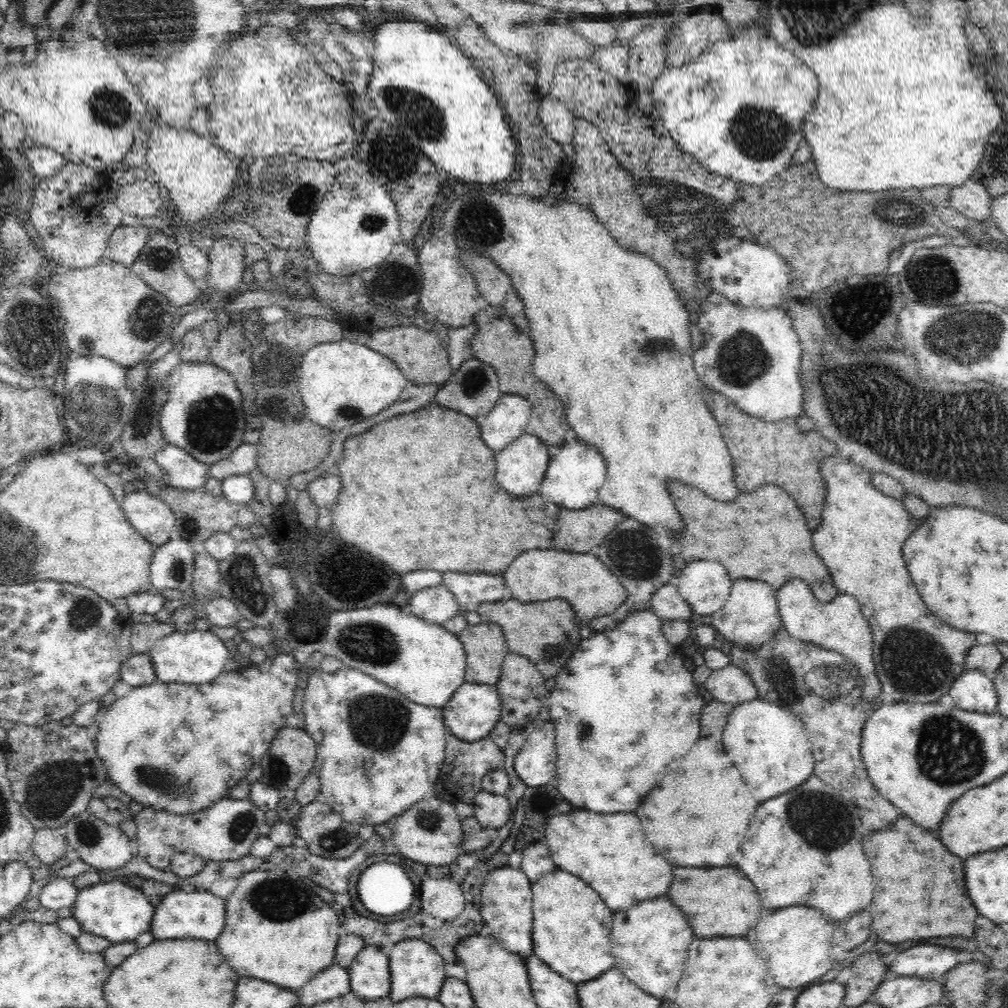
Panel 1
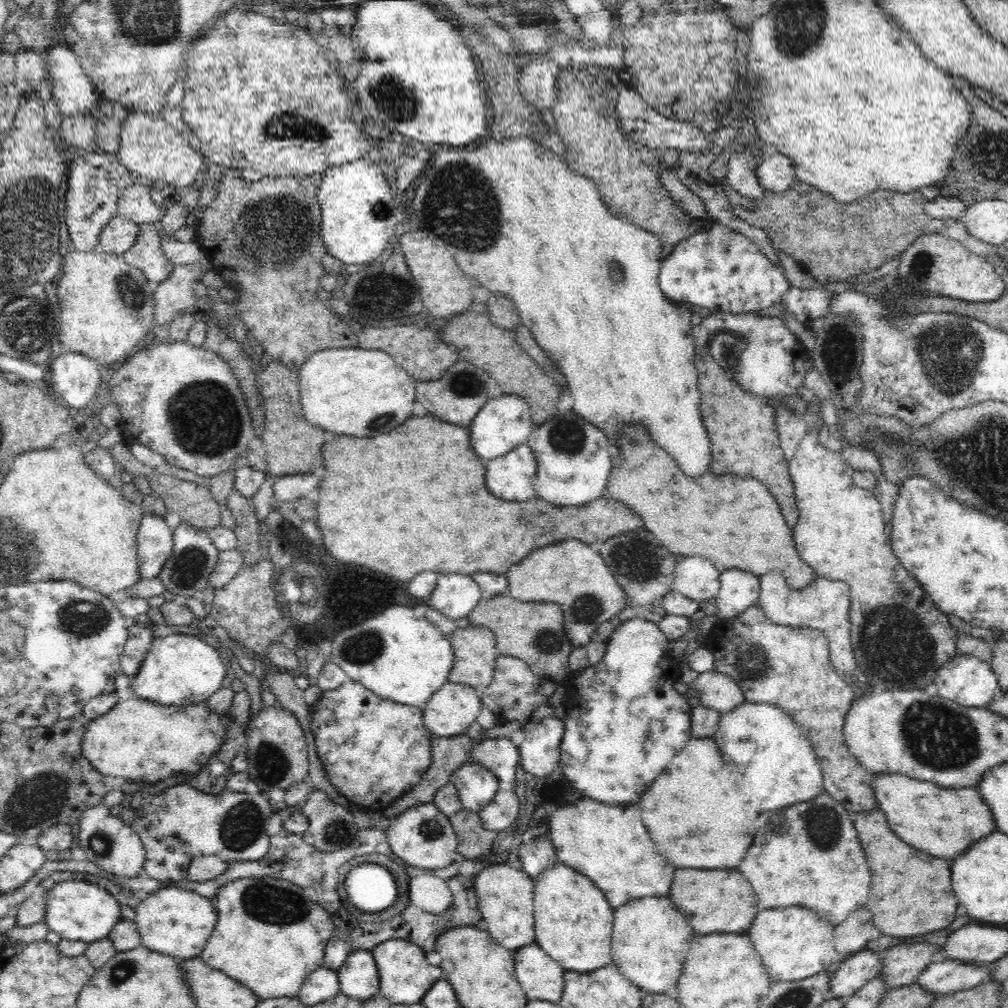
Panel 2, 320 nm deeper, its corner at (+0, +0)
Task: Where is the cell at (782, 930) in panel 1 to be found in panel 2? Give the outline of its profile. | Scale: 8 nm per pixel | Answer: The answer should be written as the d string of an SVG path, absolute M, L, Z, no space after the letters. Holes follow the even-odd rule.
M806 908L762 910L750 928L750 940L760 952L762 964L766 966L772 983L802 980L820 971L832 969L831 957L836 951L834 928L812 910Z

